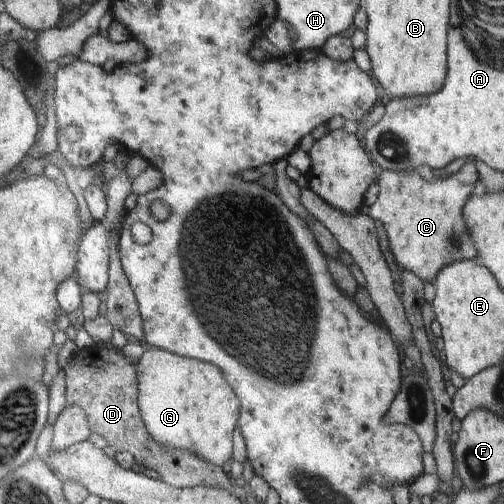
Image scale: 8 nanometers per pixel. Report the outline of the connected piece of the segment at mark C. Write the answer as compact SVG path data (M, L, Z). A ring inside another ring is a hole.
M469 158L452 177L437 178L434 182L424 181L415 169L383 169L379 174L379 195L369 207L368 218L383 224L396 265L431 283L441 266L455 260L477 259L477 248L465 226L462 210L467 198L473 195L477 180L474 162Z

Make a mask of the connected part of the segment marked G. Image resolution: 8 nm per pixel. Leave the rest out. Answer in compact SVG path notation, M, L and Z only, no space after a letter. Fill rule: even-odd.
M151 347L137 365L138 404L153 438L166 448L183 448L223 466L231 456L231 432L239 422L240 402L224 374L207 362Z

